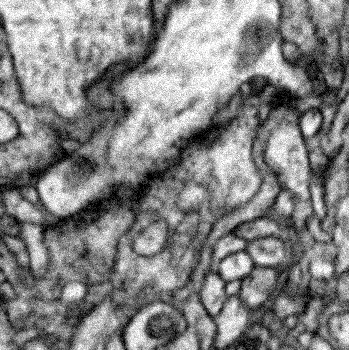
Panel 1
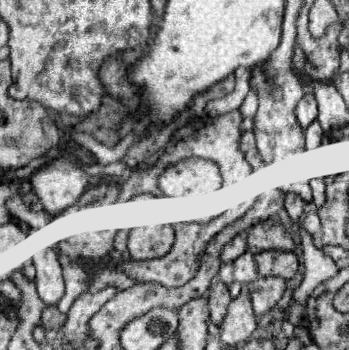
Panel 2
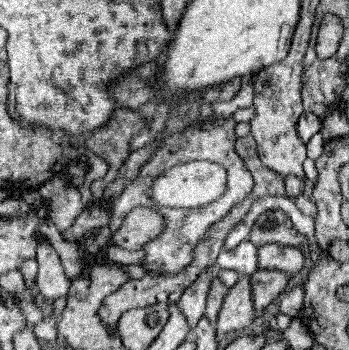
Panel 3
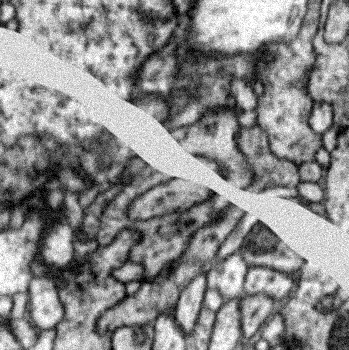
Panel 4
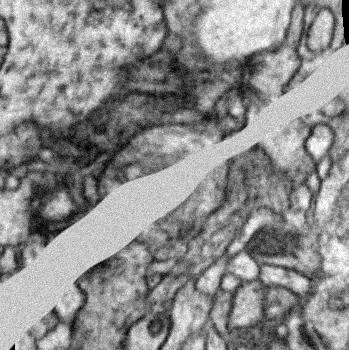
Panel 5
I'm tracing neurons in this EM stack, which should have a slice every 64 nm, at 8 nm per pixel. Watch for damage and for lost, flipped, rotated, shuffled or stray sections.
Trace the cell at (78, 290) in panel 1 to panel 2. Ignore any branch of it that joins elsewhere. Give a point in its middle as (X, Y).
(76, 281)

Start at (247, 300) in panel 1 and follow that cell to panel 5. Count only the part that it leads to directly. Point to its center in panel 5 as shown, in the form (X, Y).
(281, 300)

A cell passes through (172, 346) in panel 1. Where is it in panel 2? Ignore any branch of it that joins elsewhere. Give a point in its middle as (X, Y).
(193, 320)

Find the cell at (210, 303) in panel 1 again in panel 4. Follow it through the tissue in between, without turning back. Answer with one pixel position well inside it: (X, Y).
(203, 329)

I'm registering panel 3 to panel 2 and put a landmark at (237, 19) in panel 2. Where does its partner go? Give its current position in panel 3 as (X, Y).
(246, 29)

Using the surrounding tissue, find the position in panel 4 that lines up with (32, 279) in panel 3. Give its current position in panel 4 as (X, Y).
(23, 307)

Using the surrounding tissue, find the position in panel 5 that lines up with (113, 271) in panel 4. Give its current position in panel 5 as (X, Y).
(139, 267)

